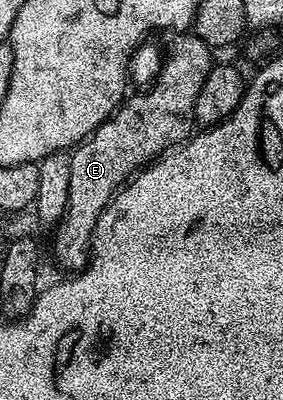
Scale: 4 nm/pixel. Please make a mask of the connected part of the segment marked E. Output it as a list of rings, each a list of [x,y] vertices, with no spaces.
[[[177,33],[172,37],[174,39],[165,47],[165,64],[162,65],[153,88],[143,92],[142,95],[130,94],[107,121],[103,121],[95,128],[88,139],[82,139],[72,148],[69,155],[71,189],[67,193],[67,209],[65,217],[56,223],[54,231],[57,232],[53,235],[53,259],[65,270],[65,273],[82,271],[89,262],[91,240],[97,218],[104,213],[105,206],[113,200],[119,188],[128,183],[141,168],[149,166],[154,159],[164,156],[174,145],[184,143],[194,130],[195,97],[199,97],[199,89],[210,67],[214,66],[215,59],[209,56],[212,55],[211,49],[198,35]]]

